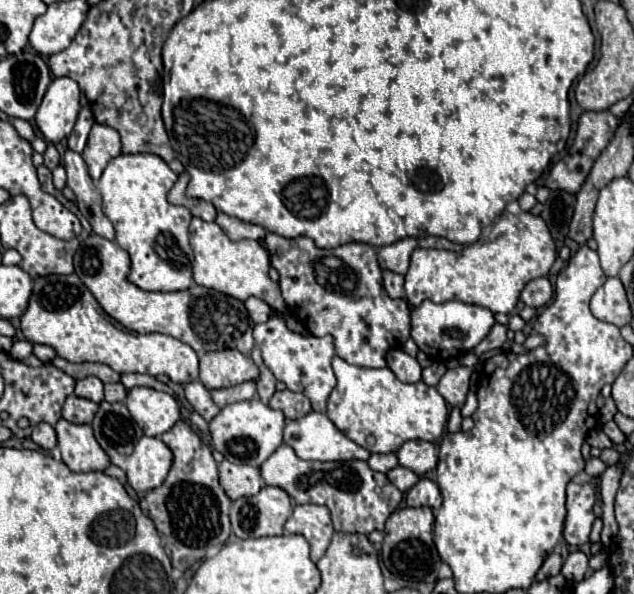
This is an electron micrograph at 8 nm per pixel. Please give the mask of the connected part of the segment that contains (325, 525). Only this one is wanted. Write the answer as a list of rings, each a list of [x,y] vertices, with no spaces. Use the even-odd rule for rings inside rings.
[[[318,504],[294,506],[294,512],[286,520],[286,530],[290,534],[302,534],[310,544],[310,558],[318,562],[324,556],[334,534],[330,510]]]

